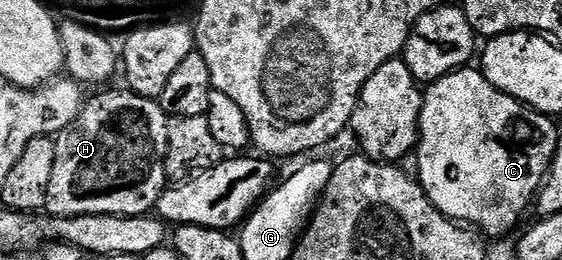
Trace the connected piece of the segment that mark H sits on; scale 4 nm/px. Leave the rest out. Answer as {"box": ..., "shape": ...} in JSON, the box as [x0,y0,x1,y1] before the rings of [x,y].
{"box":[46,88,169,218],"shape":[[[121,88],[121,90],[108,90],[105,89],[103,92],[105,94],[100,94],[97,98],[89,97],[84,103],[84,109],[80,111],[78,117],[76,117],[66,129],[61,130],[59,134],[55,135],[54,141],[56,144],[56,159],[54,160],[54,172],[50,176],[50,188],[48,189],[48,195],[46,196],[46,210],[49,215],[55,216],[57,218],[69,218],[70,216],[86,216],[87,214],[109,214],[110,216],[142,216],[143,214],[151,215],[155,211],[158,200],[164,195],[166,189],[166,179],[168,173],[164,167],[164,155],[168,153],[168,119],[169,115],[164,113],[162,107],[160,107],[159,101],[153,100],[151,98],[143,98],[137,94],[132,93],[131,90],[127,88]]]}

